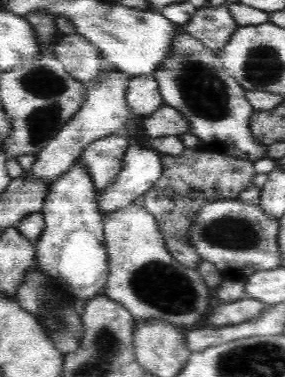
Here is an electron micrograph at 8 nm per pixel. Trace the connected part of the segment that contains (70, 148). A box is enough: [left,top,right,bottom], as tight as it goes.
[21,71,131,184]

